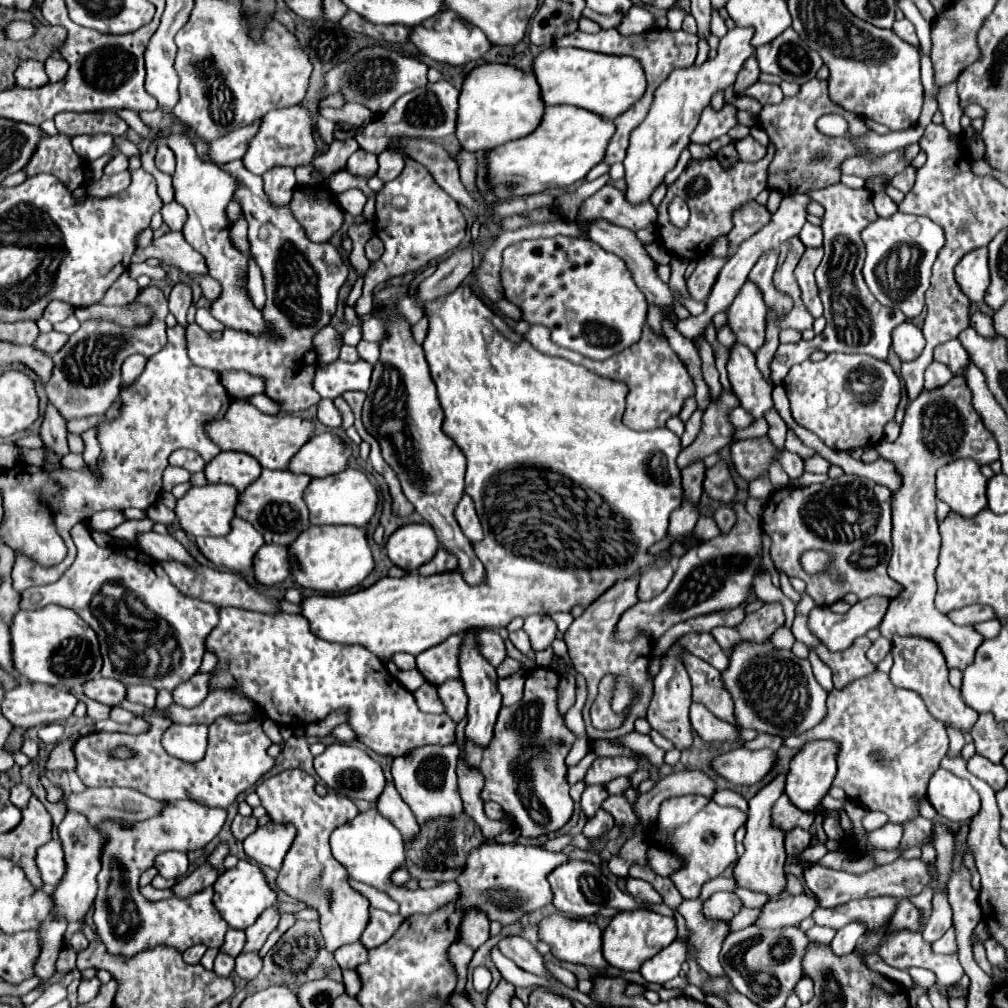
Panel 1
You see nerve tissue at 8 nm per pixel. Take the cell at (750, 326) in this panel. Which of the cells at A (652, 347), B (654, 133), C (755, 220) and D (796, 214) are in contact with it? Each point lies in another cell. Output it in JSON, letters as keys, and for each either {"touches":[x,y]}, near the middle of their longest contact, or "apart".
{"A":"apart","B":"apart","C":"apart","D":{"touches":[736,295]}}

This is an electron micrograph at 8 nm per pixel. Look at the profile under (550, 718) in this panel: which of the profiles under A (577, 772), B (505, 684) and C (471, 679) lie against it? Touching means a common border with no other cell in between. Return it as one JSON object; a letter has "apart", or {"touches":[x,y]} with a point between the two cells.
{"A":{"touches":[566,777]},"B":{"touches":[523,692]},"C":{"touches":[480,744]}}

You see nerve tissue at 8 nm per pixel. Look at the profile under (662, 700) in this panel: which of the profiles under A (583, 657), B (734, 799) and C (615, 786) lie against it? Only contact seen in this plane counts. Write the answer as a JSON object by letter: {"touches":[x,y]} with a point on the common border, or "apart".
{"A":{"touches":[650,698]},"B":"apart","C":"apart"}

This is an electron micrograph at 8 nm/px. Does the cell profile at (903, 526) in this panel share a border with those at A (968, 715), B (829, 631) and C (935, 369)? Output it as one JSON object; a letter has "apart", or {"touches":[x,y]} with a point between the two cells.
{"A":{"touches":[926,639]},"B":{"touches":[884,614]},"C":{"touches":[940,384]}}

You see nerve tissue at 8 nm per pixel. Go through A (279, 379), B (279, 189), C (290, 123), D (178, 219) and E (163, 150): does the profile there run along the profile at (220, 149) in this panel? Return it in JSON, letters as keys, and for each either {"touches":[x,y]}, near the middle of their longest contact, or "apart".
{"A":{"touches":[231,161]},"B":"apart","C":{"touches":[248,142]},"D":"apart","E":"apart"}

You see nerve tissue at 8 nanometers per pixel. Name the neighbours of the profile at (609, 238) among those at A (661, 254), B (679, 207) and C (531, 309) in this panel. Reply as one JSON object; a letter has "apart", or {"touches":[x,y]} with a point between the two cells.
{"A":{"touches":[649,254]},"B":"apart","C":{"touches":[625,262]}}

